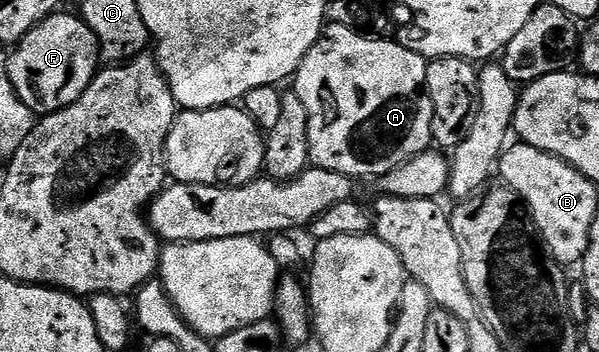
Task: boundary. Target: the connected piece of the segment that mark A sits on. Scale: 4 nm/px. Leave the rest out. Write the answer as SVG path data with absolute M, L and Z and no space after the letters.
M330 23L317 40L315 46L303 58L295 73L295 91L307 106L307 138L309 139L309 158L316 167L323 170L335 170L344 176L360 178L370 176L376 178L395 170L395 166L405 164L411 158L415 158L420 152L430 151L433 144L433 107L431 98L425 93L425 65L427 61L424 56L413 52L404 43L396 44L393 38L378 38L373 34L366 34L347 24Z

